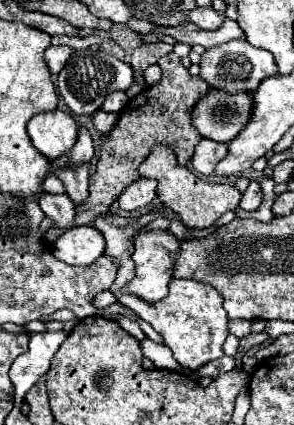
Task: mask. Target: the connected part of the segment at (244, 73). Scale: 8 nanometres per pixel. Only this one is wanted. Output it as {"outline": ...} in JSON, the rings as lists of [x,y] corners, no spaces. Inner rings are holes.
{"outline":[[[236,39],[236,41],[228,41],[222,45],[216,45],[212,49],[206,49],[206,53],[202,55],[200,61],[200,77],[206,79],[206,83],[210,87],[218,87],[230,95],[246,91],[252,93],[258,89],[258,85],[270,77],[278,73],[278,67],[274,63],[274,57],[258,47],[250,47],[250,43],[246,43],[246,39]]]}

